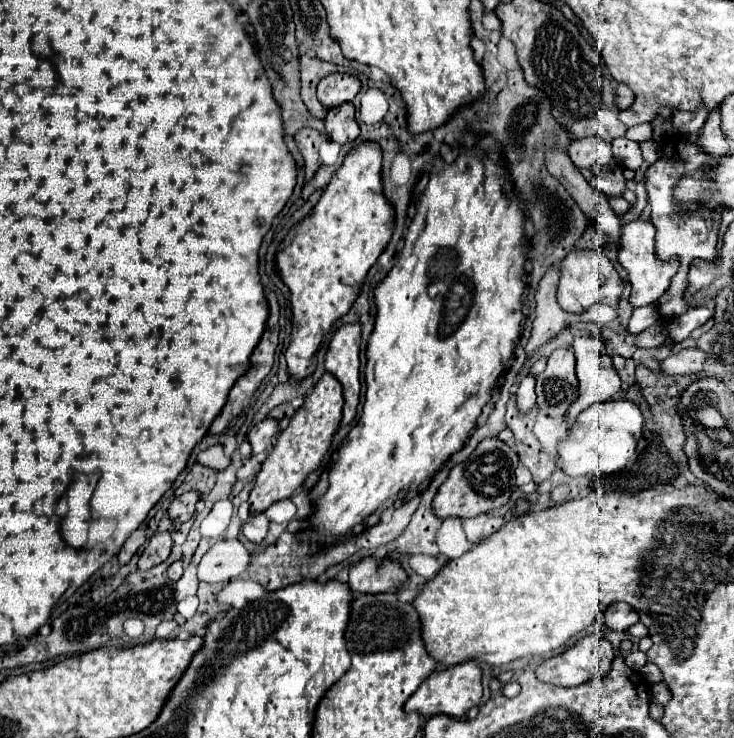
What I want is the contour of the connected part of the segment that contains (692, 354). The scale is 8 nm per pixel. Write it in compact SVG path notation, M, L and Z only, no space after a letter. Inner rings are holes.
M687 347L667 357L661 363L661 371L665 375L697 375L703 371L703 365L705 365L705 353L697 347Z

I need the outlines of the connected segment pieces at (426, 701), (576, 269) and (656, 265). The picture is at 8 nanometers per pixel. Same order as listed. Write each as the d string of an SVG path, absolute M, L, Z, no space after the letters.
M475 659L463 661L459 665L453 665L443 671L433 671L421 685L419 689L409 697L405 703L405 711L417 711L425 717L433 715L449 715L449 717L463 717L467 709L475 707L481 703L483 697L483 683L481 683L483 671Z
M573 249L563 261L561 261L561 279L559 279L559 289L557 289L557 303L569 311L569 313L585 313L589 311L595 303L607 303L607 305L617 305L625 283L621 275L617 273L615 265L611 259L607 259L601 251L591 251L591 249Z
M633 219L623 227L621 249L617 259L629 275L629 283L631 283L629 301L633 307L655 303L669 289L671 277L679 269L679 261L659 261L659 257L655 257L655 227L651 225L649 219Z

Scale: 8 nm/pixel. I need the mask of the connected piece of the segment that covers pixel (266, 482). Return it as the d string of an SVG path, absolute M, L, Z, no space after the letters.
M325 373L315 385L313 393L303 403L303 407L295 411L289 427L281 431L273 451L267 455L265 463L261 465L261 471L255 477L255 487L249 495L249 507L253 513L263 513L273 503L289 499L293 491L303 485L309 473L313 473L321 465L321 459L325 457L331 439L339 429L341 409L343 409L343 387L335 377L331 377L331 373Z

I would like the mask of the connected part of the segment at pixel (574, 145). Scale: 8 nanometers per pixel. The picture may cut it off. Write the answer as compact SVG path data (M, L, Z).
M599 137L573 139L569 145L569 157L575 167L599 167L613 161L611 143L601 141Z

